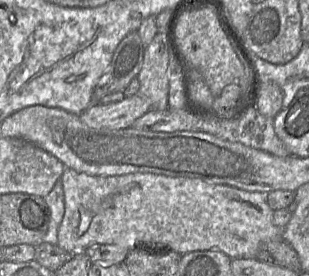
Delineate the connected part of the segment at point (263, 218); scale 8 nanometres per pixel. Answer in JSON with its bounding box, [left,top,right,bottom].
[57,168,283,259]

